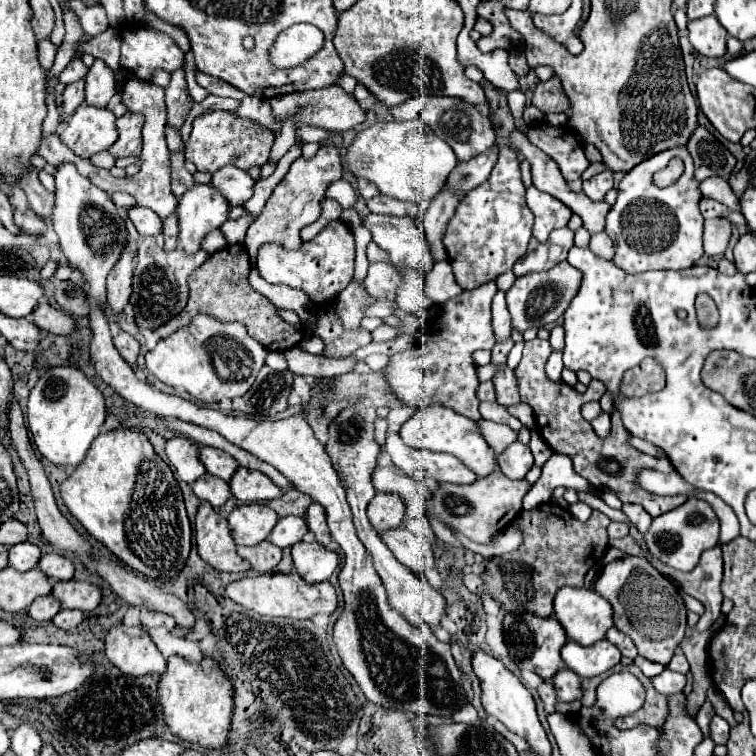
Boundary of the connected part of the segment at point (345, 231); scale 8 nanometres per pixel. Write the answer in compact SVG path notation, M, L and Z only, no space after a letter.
M332 221L312 241L306 241L298 251L282 249L276 243L266 243L258 251L258 273L268 283L284 283L294 289L302 289L314 305L330 305L342 289L348 287L354 273L354 235L342 221Z

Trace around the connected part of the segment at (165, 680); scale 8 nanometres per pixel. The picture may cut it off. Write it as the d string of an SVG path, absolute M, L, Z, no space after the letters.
M172 655L168 659L168 669L158 683L158 701L162 705L164 723L174 737L198 743L208 751L226 751L232 717L232 683L226 673L220 673L218 677L206 675L198 663Z

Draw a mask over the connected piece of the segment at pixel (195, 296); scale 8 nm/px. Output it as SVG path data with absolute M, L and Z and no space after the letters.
M226 245L226 249L212 253L206 259L206 263L202 267L198 267L188 279L190 299L188 299L188 305L184 307L184 311L180 315L176 315L174 319L170 319L160 329L156 329L156 333L160 337L168 337L168 335L176 333L178 329L188 327L188 323L194 319L194 315L206 313L218 321L244 323L248 333L270 351L286 351L286 349L294 347L296 343L300 343L302 341L300 327L296 329L296 327L284 323L278 315L278 309L274 305L270 305L270 301L266 301L266 297L262 297L258 291L250 289L250 283L246 281L248 273L250 273L250 259L242 245Z

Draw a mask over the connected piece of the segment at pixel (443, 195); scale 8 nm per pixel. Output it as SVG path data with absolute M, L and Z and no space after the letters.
M440 191L428 211L422 215L422 227L426 231L426 237L428 237L428 243L430 243L430 251L432 251L432 257L434 257L434 263L438 261L444 261L446 259L446 249L442 245L442 237L446 233L446 225L450 223L450 217L454 215L456 211L456 205L458 205L458 199L454 193L450 191Z

